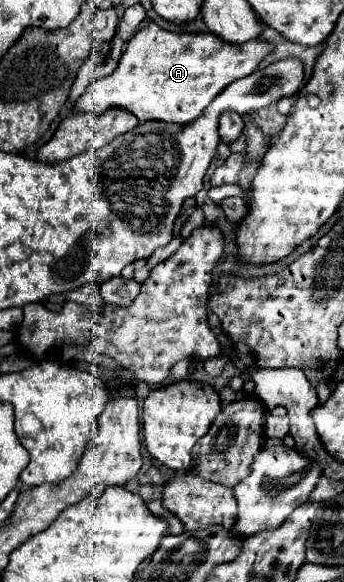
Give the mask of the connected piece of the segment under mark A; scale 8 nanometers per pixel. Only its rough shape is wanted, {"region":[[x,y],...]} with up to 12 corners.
{"region":[[150,21],[74,111],[190,123],[274,45]]}

